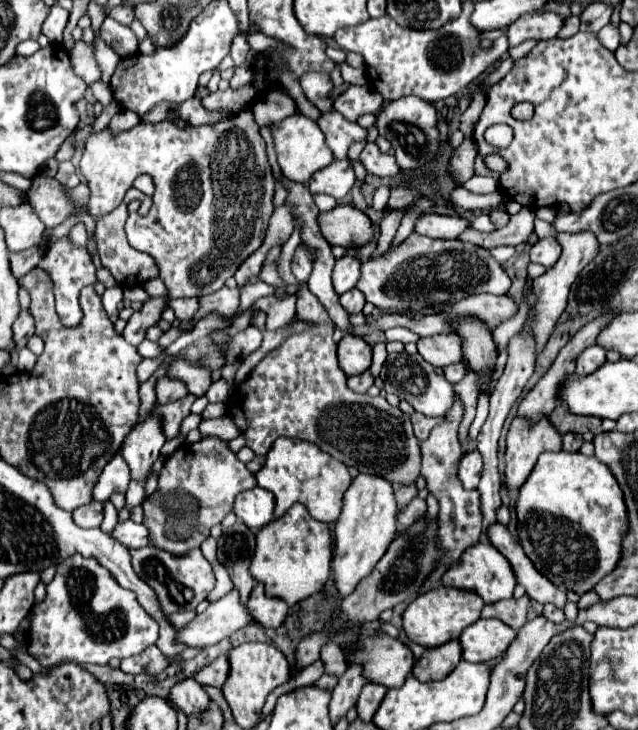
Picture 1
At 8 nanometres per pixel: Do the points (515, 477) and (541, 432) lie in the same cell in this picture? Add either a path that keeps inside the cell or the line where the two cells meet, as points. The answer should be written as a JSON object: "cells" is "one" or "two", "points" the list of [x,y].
{"cells":"one","points":[[520,452]]}

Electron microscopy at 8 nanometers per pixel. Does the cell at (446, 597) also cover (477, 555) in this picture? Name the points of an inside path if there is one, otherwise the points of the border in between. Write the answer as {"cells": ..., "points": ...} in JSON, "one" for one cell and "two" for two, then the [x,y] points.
{"cells":"two","points":[[440,584],[448,588],[475,592],[480,598],[483,598],[485,605]]}

